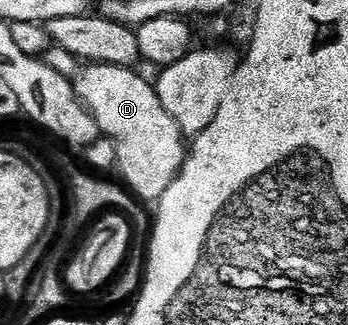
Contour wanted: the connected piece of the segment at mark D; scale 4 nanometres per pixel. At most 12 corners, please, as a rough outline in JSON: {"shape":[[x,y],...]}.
{"shape":[[134,68],[76,80],[117,171],[162,199],[188,155],[155,85]]}

